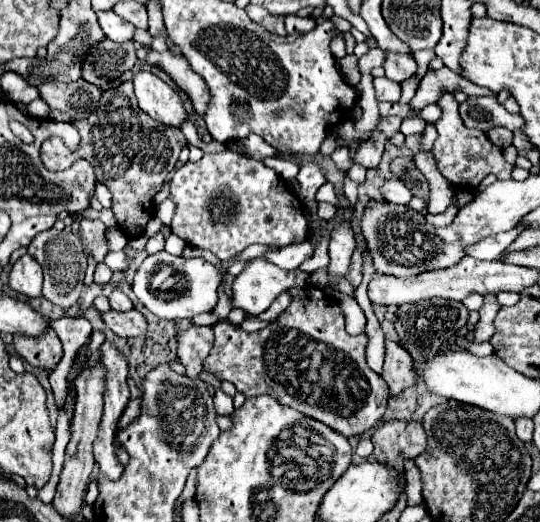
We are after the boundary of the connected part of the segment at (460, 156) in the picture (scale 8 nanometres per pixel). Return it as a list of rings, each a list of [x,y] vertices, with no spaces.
[[[446,93],[440,101],[438,101],[440,109],[442,109],[442,117],[434,123],[438,129],[438,139],[434,141],[434,157],[438,163],[438,169],[442,173],[442,177],[452,185],[452,187],[460,187],[466,191],[474,191],[474,187],[488,175],[494,173],[498,179],[512,179],[510,173],[514,169],[514,165],[510,165],[504,155],[502,149],[498,149],[496,145],[492,145],[488,141],[488,137],[478,131],[478,129],[468,129],[458,113],[458,101],[454,99],[452,93]]]

